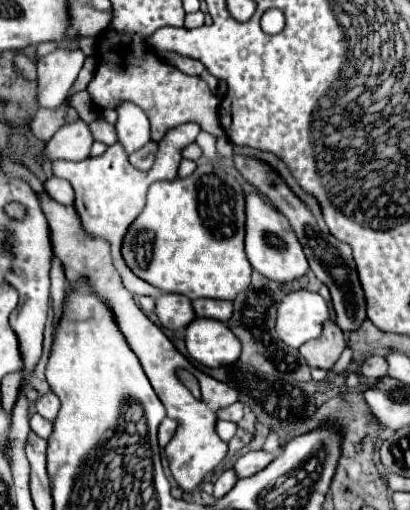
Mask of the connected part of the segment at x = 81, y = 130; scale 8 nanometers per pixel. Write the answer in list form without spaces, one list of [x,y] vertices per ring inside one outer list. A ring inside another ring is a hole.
[[[75,120],[59,128],[59,132],[45,144],[43,154],[49,160],[83,160],[89,156],[93,136],[83,120]]]

